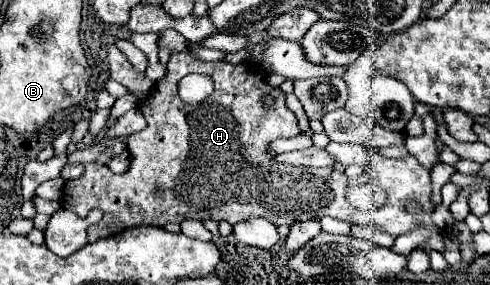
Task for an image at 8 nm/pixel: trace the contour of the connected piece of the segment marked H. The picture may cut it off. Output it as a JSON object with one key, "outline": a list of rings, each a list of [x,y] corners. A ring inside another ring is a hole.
{"outline":[[[185,49],[185,51],[181,51],[181,53],[171,53],[171,59],[169,59],[169,65],[167,65],[167,75],[165,75],[165,79],[163,79],[161,83],[157,83],[157,85],[153,87],[153,91],[143,99],[139,111],[143,113],[143,117],[145,117],[145,121],[147,121],[147,127],[145,127],[143,131],[139,131],[139,133],[129,135],[129,149],[131,149],[131,167],[129,167],[129,171],[125,171],[123,175],[115,175],[115,173],[111,173],[111,171],[109,171],[107,167],[103,167],[103,165],[89,163],[89,165],[85,165],[85,173],[83,173],[79,179],[65,181],[65,189],[63,189],[63,207],[65,207],[65,209],[77,213],[79,217],[87,217],[87,213],[89,213],[91,209],[101,209],[101,211],[103,211],[101,221],[95,223],[95,225],[89,225],[89,229],[87,229],[87,235],[89,235],[89,241],[91,241],[91,243],[95,243],[95,241],[99,241],[99,239],[105,239],[105,237],[111,237],[111,235],[115,235],[115,233],[121,233],[123,229],[135,227],[135,225],[155,225],[155,227],[163,227],[165,223],[171,223],[171,221],[173,221],[173,223],[181,223],[183,219],[187,219],[187,215],[189,215],[189,219],[197,219],[197,221],[203,221],[203,219],[211,217],[213,221],[227,221],[227,223],[231,223],[231,225],[235,225],[235,223],[239,223],[239,221],[245,221],[245,219],[249,219],[249,217],[265,217],[265,219],[269,219],[269,221],[275,223],[275,225],[291,225],[291,223],[295,223],[295,221],[307,221],[307,219],[315,219],[315,221],[317,221],[317,219],[321,219],[323,215],[329,215],[329,217],[335,217],[335,219],[343,219],[343,221],[347,221],[347,223],[351,223],[351,225],[377,223],[377,225],[381,225],[385,231],[389,231],[393,237],[399,237],[401,233],[413,231],[413,229],[417,227],[417,221],[425,221],[425,223],[429,223],[429,227],[431,227],[433,231],[431,231],[429,243],[427,243],[423,249],[425,249],[425,251],[429,251],[429,249],[443,251],[443,233],[441,233],[441,231],[435,231],[437,227],[435,227],[433,221],[431,221],[431,213],[433,213],[433,205],[431,205],[431,175],[429,175],[431,171],[425,169],[425,167],[421,167],[419,161],[417,161],[413,155],[407,155],[405,159],[387,159],[387,157],[375,153],[373,159],[371,159],[371,165],[365,167],[365,171],[361,173],[361,179],[355,179],[355,181],[361,181],[361,183],[377,183],[379,187],[383,187],[383,189],[387,191],[387,203],[385,203],[381,209],[377,209],[377,211],[359,211],[357,207],[353,207],[353,205],[345,199],[345,189],[347,189],[347,185],[349,185],[345,173],[337,173],[337,171],[331,169],[331,167],[325,167],[325,169],[309,169],[309,167],[299,167],[299,165],[283,165],[283,163],[275,161],[273,157],[267,157],[267,153],[269,153],[269,143],[271,143],[271,141],[275,141],[275,139],[279,139],[279,137],[293,137],[293,135],[299,133],[299,127],[297,127],[297,117],[295,117],[295,113],[289,111],[289,107],[285,105],[285,93],[283,93],[281,89],[273,89],[273,87],[267,83],[267,73],[265,73],[261,67],[257,67],[255,63],[251,63],[251,61],[233,65],[233,63],[225,63],[225,61],[201,61],[201,59],[197,59],[189,49]],[[189,73],[203,73],[203,75],[211,77],[213,83],[215,83],[215,91],[213,91],[203,103],[187,105],[187,103],[183,103],[183,99],[179,97],[177,85],[179,85],[179,81],[181,81],[185,75],[189,75]],[[265,95],[273,95],[273,105],[271,105],[271,107],[267,107],[267,105],[263,103],[263,97],[265,97]],[[401,199],[407,199],[407,203],[409,203],[409,201],[421,203],[421,213],[425,213],[425,215],[411,215],[411,213],[407,213],[407,211],[401,207]]]}

